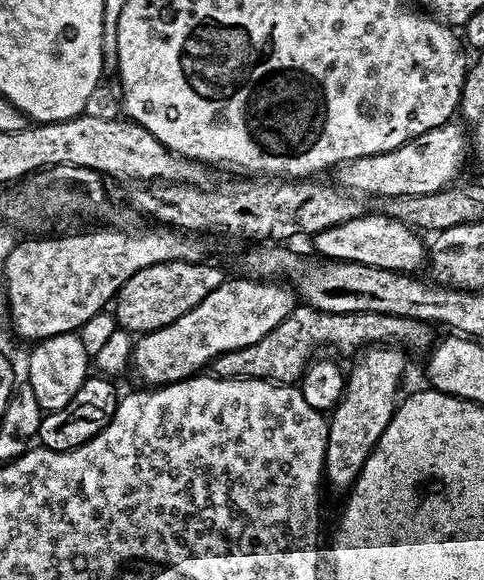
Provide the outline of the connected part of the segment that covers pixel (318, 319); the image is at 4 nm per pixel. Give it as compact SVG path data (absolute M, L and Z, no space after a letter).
M305 304L295 305L288 315L268 336L248 344L248 348L233 350L215 358L212 370L219 378L263 378L269 382L294 384L301 379L302 373L315 357L317 346L335 346L342 354L354 356L363 348L375 344L389 344L403 351L429 351L436 341L435 327L429 322L415 318L392 316L391 314L337 314L324 312Z

